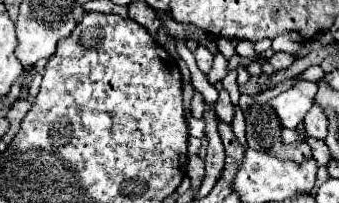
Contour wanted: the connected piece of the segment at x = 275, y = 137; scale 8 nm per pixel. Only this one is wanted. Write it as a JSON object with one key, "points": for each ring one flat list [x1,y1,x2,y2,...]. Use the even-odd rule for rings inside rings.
{"points":[[253,103,245,111,245,121,247,121,247,147,269,153,283,161,285,159,303,161,311,157,311,149,307,147,305,141,297,141,291,145,281,141,283,125,269,103,261,103,261,105]]}

